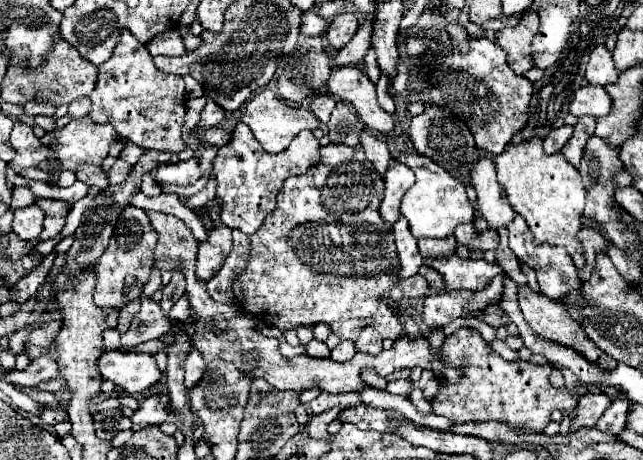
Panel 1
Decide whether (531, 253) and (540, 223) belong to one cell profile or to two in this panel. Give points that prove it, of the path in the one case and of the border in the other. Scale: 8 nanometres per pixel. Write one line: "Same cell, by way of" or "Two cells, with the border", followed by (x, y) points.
Two cells, with the border (516, 214), (520, 214), (527, 221), (528, 227), (534, 236), (535, 244), (547, 243), (565, 248), (578, 269)

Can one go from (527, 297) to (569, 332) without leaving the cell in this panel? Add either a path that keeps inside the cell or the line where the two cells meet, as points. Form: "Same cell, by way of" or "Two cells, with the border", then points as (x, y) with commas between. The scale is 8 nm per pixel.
Same cell, by way of (552, 312)

